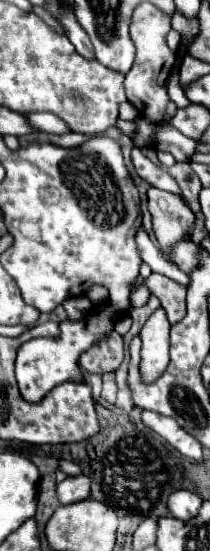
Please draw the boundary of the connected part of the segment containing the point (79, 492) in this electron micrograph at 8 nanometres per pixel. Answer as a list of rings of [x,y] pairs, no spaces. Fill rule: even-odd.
[[[86,475],[78,477],[66,477],[62,483],[58,483],[58,501],[62,505],[78,503],[90,497],[90,479]]]

